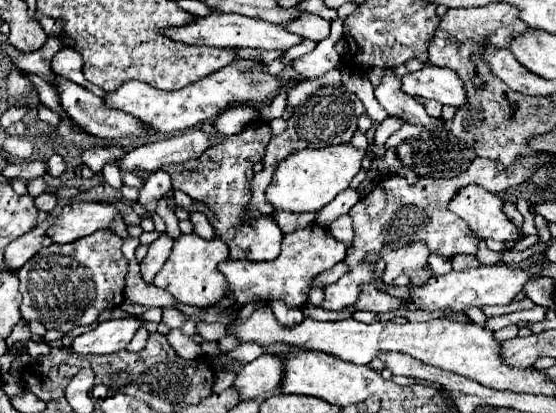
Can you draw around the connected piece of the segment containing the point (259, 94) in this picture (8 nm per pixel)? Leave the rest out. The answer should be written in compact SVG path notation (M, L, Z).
M236 61L204 77L202 81L196 81L178 91L160 91L160 89L152 89L148 83L126 81L118 89L106 93L104 103L110 109L120 109L136 117L144 127L148 127L154 133L176 133L176 131L196 127L204 121L214 121L224 109L228 109L234 103L242 103L242 101L252 101L252 105L270 103L278 95L280 85L282 81L276 75L264 73L262 65L256 65L254 61Z

